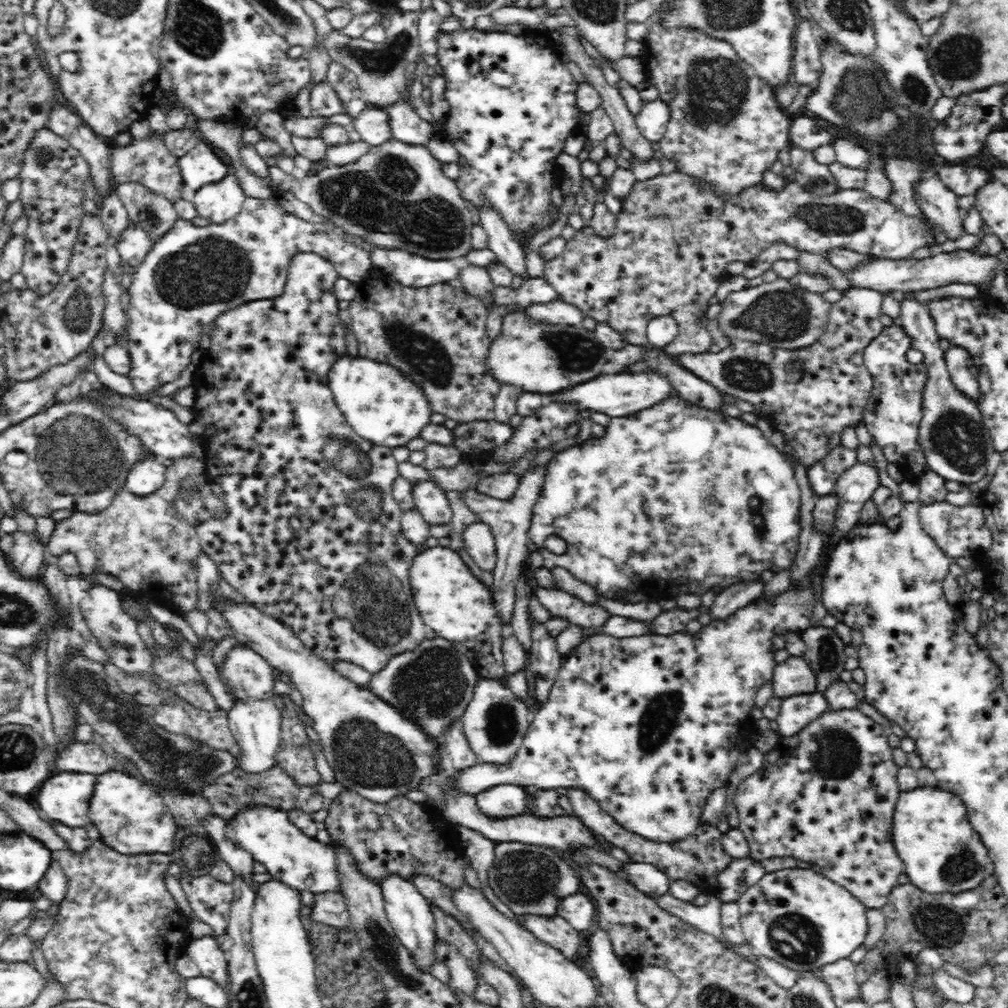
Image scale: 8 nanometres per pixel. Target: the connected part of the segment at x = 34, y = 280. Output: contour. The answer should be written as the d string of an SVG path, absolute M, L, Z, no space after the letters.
M42 129L30 141L23 156L23 165L19 175L23 185L18 198L21 199L23 208L27 210L29 216L32 216L32 228L24 234L26 242L30 242L30 244L25 246L21 272L25 276L29 288L44 294L60 280L61 274L64 274L68 266L72 242L76 236L76 226L80 224L80 214L84 211L81 204L84 195L82 188L83 181L88 177L88 165L80 151L76 150L76 147L72 146L65 138L52 132L51 129Z

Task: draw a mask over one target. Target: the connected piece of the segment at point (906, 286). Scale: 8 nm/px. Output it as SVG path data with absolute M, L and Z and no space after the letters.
M958 249L949 253L935 250L931 257L914 259L912 256L903 259L876 259L866 263L855 271L847 273L851 285L860 288L870 288L883 292L884 290L928 290L936 286L948 284L970 284L978 286L990 279L993 269L997 266L995 256L982 256L978 253L968 253Z

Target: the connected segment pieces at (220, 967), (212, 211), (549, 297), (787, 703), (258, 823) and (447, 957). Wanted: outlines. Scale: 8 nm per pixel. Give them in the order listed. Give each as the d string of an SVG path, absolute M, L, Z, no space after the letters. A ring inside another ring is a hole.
M206 935L192 939L183 949L199 969L200 974L211 978L214 982L222 984L229 980L229 966L226 952L220 950L214 936Z
M231 171L220 180L204 184L195 194L193 202L198 215L212 223L224 222L236 216L248 198L238 175Z
M528 276L518 288L496 287L495 294L496 302L500 304L516 304L526 309L532 305L559 300L557 290L545 276L535 278Z
M814 691L784 697L781 702L780 714L776 720L777 731L783 738L794 738L811 722L817 721L824 713L830 711L830 705L824 693Z
M249 806L232 820L232 831L234 840L244 850L252 854L255 862L261 862L266 866L267 873L272 875L274 881L288 886L289 889L296 890L298 895L303 891L310 891L315 896L318 894L341 894L344 896L336 847L323 844L316 837L310 838L302 833L300 829L290 823L285 811L269 806Z
M438 942L437 960L444 960L449 967L451 977L449 986L457 988L461 992L468 992L476 982L476 975L472 973L472 969L466 965L466 957L460 955L452 946L447 946L442 942Z

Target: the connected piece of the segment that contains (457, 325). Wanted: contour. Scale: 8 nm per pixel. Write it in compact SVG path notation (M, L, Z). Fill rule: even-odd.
M371 266L354 285L348 304L352 334L358 341L358 357L369 358L396 369L414 383L427 399L431 413L459 424L495 420L494 399L501 387L484 368L490 338L486 331L488 311L476 297L448 283L414 288L404 286L380 266Z

